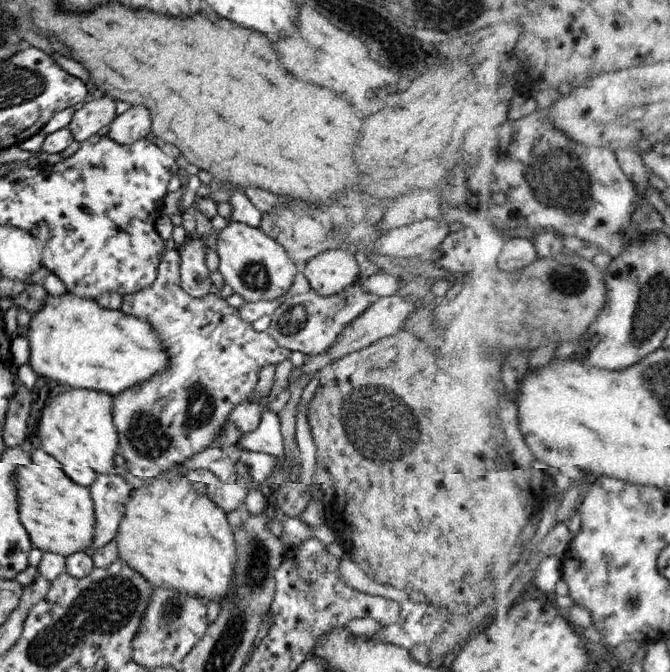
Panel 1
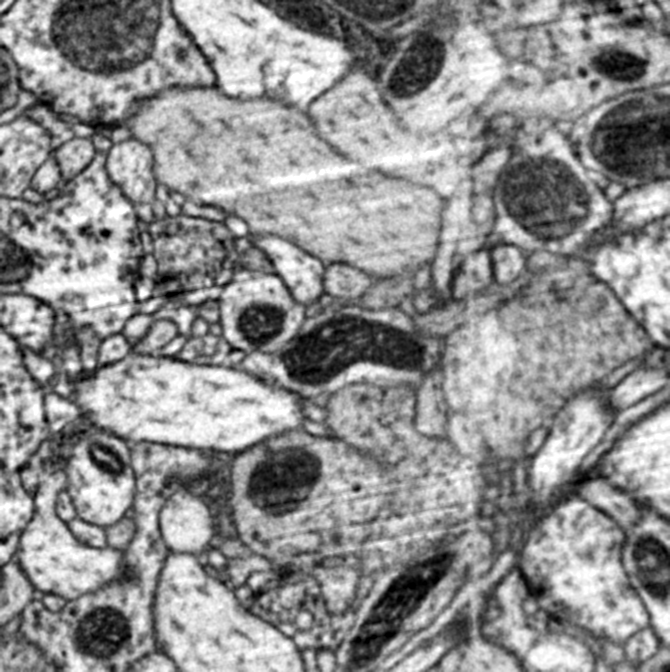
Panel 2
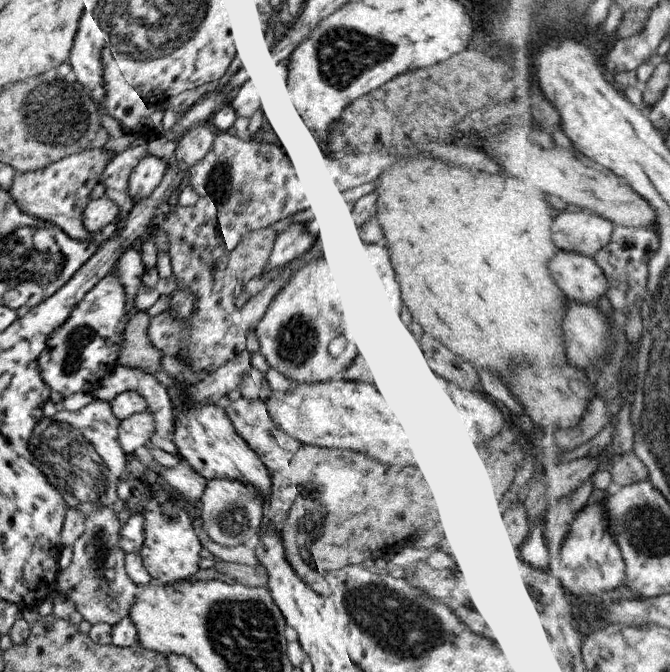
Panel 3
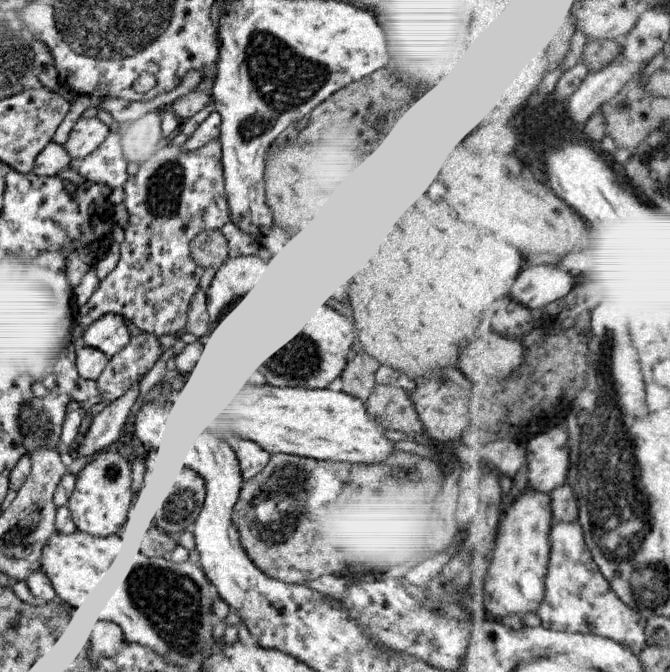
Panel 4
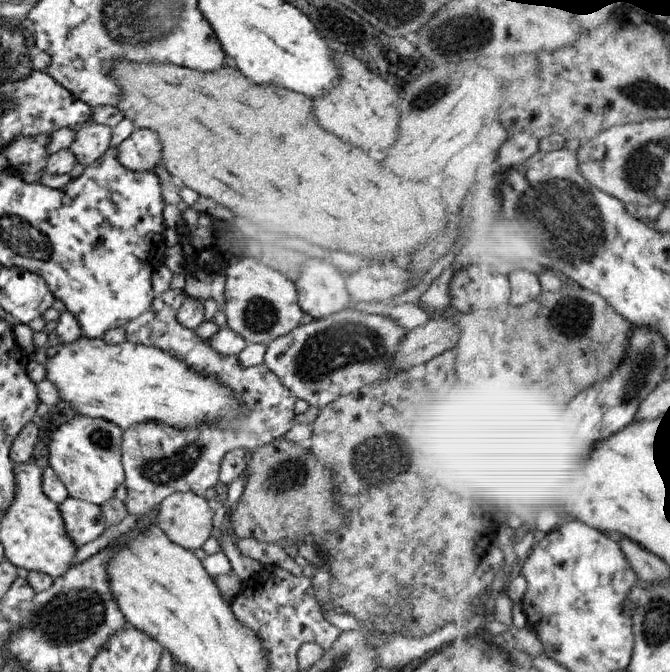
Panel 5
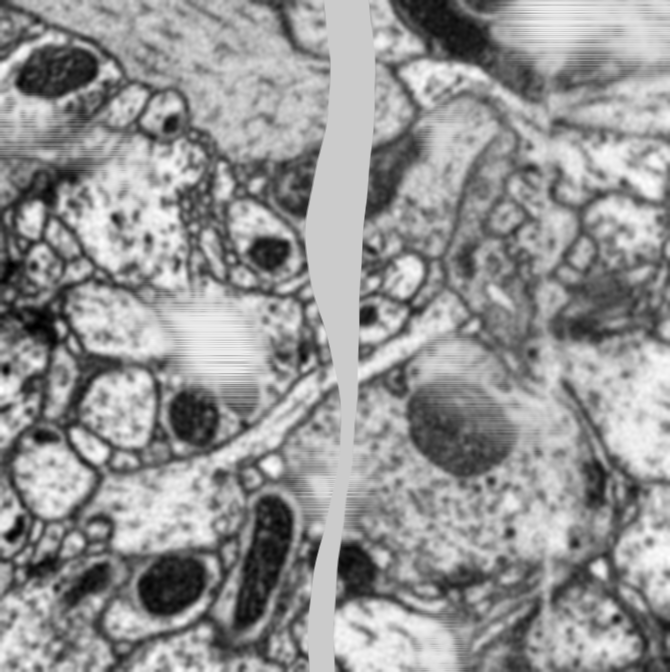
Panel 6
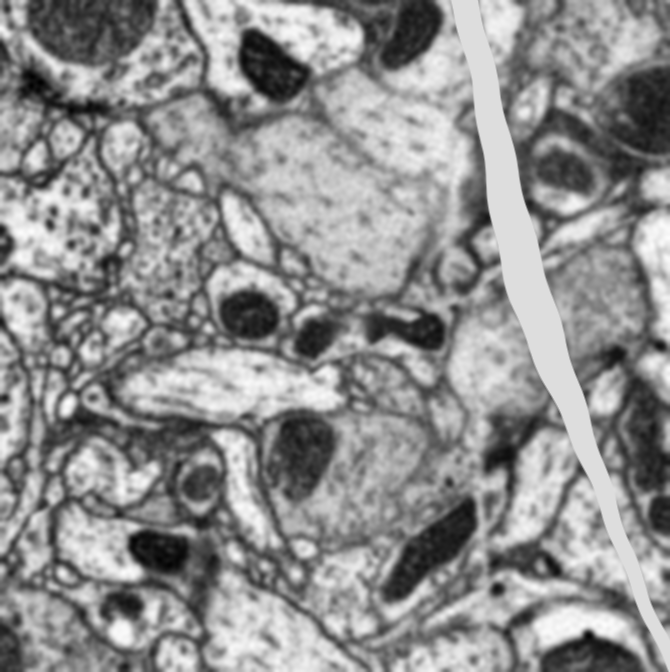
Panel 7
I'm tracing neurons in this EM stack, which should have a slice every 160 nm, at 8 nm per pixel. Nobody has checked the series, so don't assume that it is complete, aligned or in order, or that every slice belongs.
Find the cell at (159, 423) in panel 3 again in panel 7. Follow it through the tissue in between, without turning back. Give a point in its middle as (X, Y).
(123, 324)

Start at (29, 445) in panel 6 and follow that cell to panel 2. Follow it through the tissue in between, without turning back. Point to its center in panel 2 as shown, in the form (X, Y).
(56, 564)

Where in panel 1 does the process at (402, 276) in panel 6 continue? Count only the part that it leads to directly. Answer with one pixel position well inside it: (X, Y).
(329, 273)

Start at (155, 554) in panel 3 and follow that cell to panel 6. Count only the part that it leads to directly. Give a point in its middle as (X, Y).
(119, 405)

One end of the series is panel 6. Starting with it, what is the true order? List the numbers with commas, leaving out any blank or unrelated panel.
6, 1, 5, 2, 7, 4, 3

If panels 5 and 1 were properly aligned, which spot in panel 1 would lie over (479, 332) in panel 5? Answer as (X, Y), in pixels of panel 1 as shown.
(476, 293)

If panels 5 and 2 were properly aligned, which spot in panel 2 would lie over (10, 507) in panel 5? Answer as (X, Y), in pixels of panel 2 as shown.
(16, 526)

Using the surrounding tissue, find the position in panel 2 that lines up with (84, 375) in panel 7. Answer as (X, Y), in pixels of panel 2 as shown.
(102, 391)

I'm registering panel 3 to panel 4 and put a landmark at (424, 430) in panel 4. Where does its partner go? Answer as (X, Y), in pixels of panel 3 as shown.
(493, 395)

